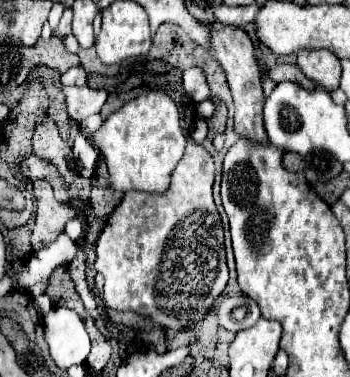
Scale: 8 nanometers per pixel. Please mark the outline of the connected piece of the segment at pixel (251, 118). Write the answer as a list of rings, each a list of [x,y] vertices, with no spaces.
[[[213,28],[211,46],[215,50],[215,56],[219,58],[219,64],[223,66],[223,70],[227,74],[227,82],[229,82],[229,88],[233,92],[233,102],[235,102],[233,128],[235,128],[235,134],[239,138],[249,140],[249,142],[267,144],[269,140],[267,140],[267,132],[265,132],[263,120],[261,120],[261,102],[265,100],[265,96],[261,90],[261,72],[259,72],[259,66],[255,60],[255,50],[253,50],[251,38],[241,28],[223,28],[223,30]]]

